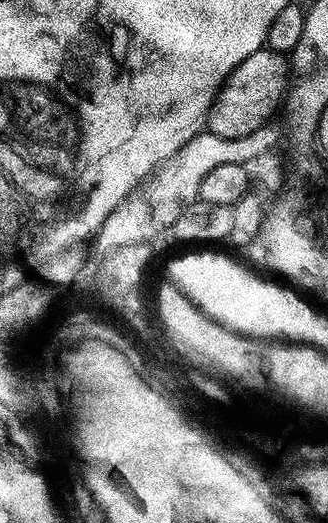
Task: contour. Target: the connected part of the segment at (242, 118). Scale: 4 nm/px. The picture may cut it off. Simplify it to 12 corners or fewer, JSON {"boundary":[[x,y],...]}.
{"boundary":[[263,48],[224,81],[207,128],[240,139],[269,124],[290,61]]}

